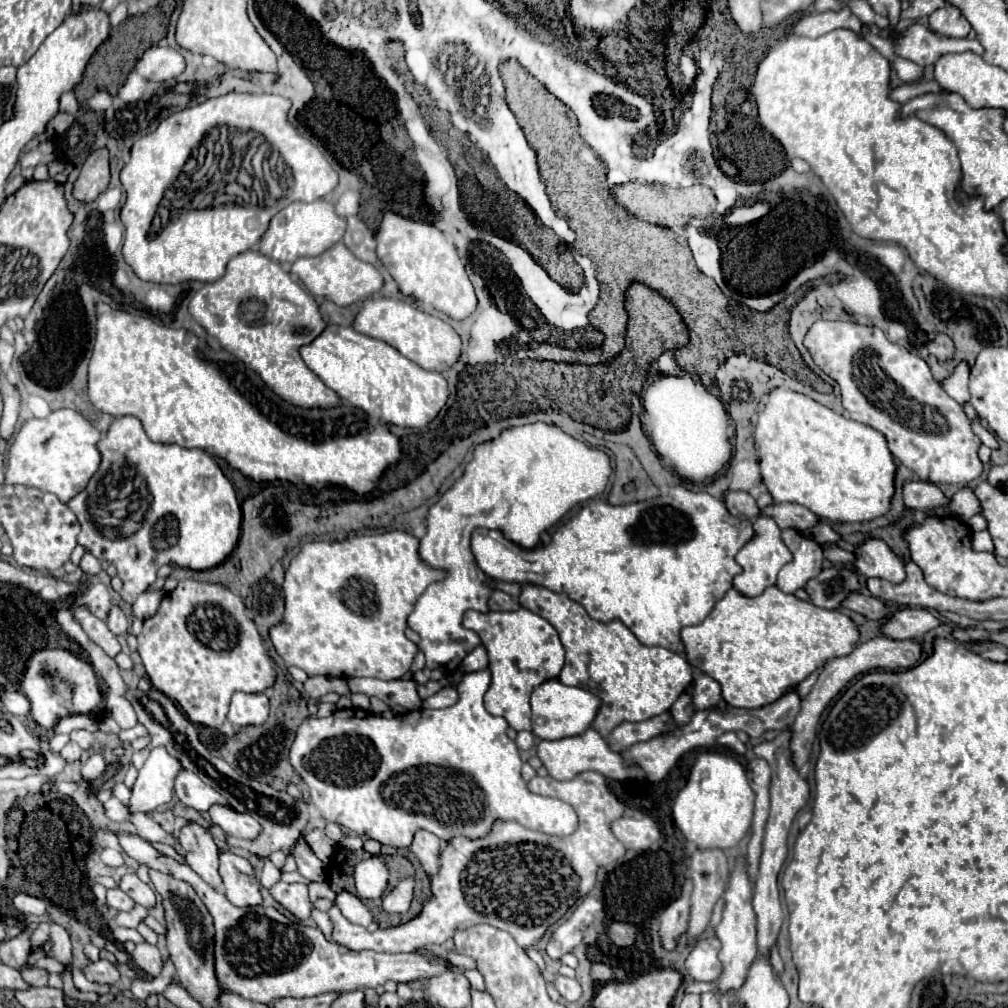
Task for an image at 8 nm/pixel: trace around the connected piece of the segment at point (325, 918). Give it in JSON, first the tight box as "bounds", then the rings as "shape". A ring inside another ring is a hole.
{"bounds":[312,910,332,942],"shape":[[[314,910],[312,912],[312,918],[314,918],[314,922],[318,924],[318,928],[324,932],[324,936],[328,938],[328,942],[332,942],[332,920],[330,920],[330,916],[326,914],[326,912],[320,912],[320,910]]]}

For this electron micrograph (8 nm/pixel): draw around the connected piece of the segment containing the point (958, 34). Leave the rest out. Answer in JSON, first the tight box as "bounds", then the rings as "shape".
{"bounds":[930,6,970,38],"shape":[[[956,6],[938,8],[930,14],[930,28],[932,32],[948,38],[966,38],[970,32],[970,24],[964,14]]]}

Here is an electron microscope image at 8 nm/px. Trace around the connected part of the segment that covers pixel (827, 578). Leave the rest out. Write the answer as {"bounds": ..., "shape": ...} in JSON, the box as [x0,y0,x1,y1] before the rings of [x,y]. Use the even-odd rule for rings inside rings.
{"bounds":[804,568,858,610],"shape":[[[828,568],[812,578],[804,588],[810,594],[810,602],[820,608],[834,610],[846,598],[848,592],[858,590],[858,572],[852,568]]]}

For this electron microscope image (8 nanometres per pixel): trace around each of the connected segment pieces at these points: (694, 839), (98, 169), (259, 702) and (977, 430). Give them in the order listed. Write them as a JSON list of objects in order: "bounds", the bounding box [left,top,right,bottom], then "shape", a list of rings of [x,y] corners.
[{"bounds":[672,752,754,848],"shape":[[[700,752],[686,786],[676,794],[672,804],[674,824],[684,834],[692,848],[732,848],[736,846],[752,824],[754,792],[748,786],[744,768],[731,755]]]},{"bounds":[72,150,110,202],"shape":[[[94,150],[74,182],[72,196],[80,202],[92,202],[100,192],[108,188],[110,170],[108,170],[108,150]]]},{"bounds":[228,692,268,726],"shape":[[[236,692],[230,702],[228,722],[236,726],[250,726],[250,724],[264,724],[268,718],[268,698],[260,694],[246,694]]]},{"bounds":[970,420,998,448],"shape":[[[970,420],[970,424],[972,424],[972,432],[988,446],[988,448],[998,448],[998,440],[996,440],[996,436],[990,432],[990,430],[986,430],[978,420]]]}]

